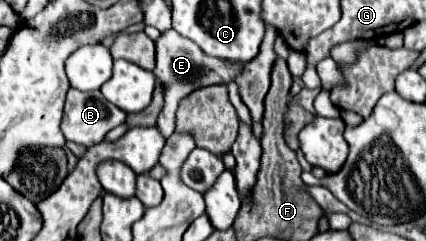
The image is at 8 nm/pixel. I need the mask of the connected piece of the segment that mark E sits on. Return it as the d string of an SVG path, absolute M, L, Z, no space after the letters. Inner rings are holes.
M176 30L164 32L158 42L156 42L156 68L154 76L156 80L164 86L164 108L158 116L158 130L162 132L164 138L168 138L175 131L176 108L184 96L190 92L202 88L202 86L212 86L212 84L228 84L230 80L236 80L236 76L242 72L242 66L224 62L220 58L206 56L194 42L188 38L180 36Z

